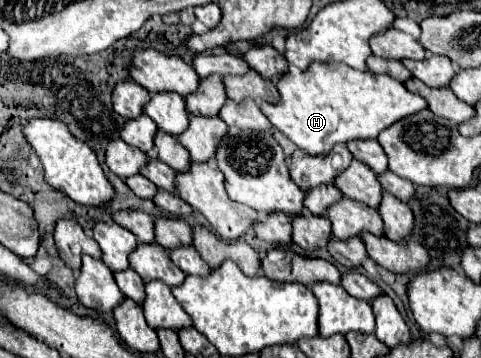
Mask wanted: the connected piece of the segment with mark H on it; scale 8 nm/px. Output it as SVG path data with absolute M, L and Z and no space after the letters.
M311 62L311 66L303 70L287 70L277 80L279 100L277 102L261 102L261 112L269 118L269 122L287 136L297 148L305 150L307 154L327 154L335 144L345 144L347 140L357 138L377 138L377 134L391 126L395 120L403 116L411 116L427 106L427 102L419 96L409 92L403 82L391 78L389 74L373 74L373 72L359 72L349 68L347 64L325 64L325 62Z

